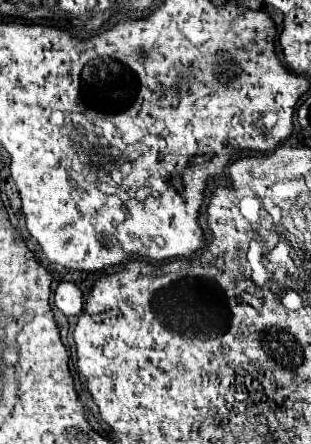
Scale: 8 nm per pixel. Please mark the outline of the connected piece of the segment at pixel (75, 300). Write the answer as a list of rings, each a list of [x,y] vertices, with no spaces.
[[[60,283],[54,293],[54,303],[64,315],[80,315],[82,291],[74,283]]]

